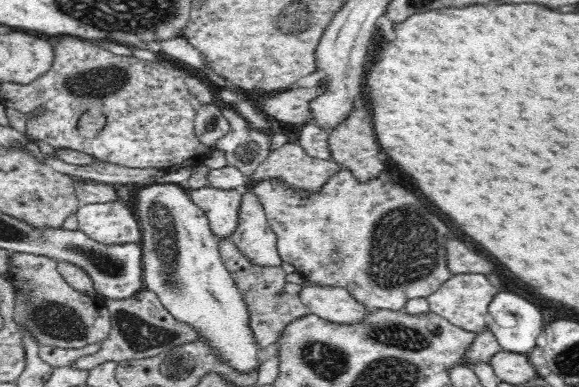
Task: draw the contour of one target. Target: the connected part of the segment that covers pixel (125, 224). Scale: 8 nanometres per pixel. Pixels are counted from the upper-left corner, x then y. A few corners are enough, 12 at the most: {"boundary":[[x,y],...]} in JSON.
{"boundary":[[112,185],[115,199],[79,205],[78,227],[104,243],[138,242],[139,185]]}

